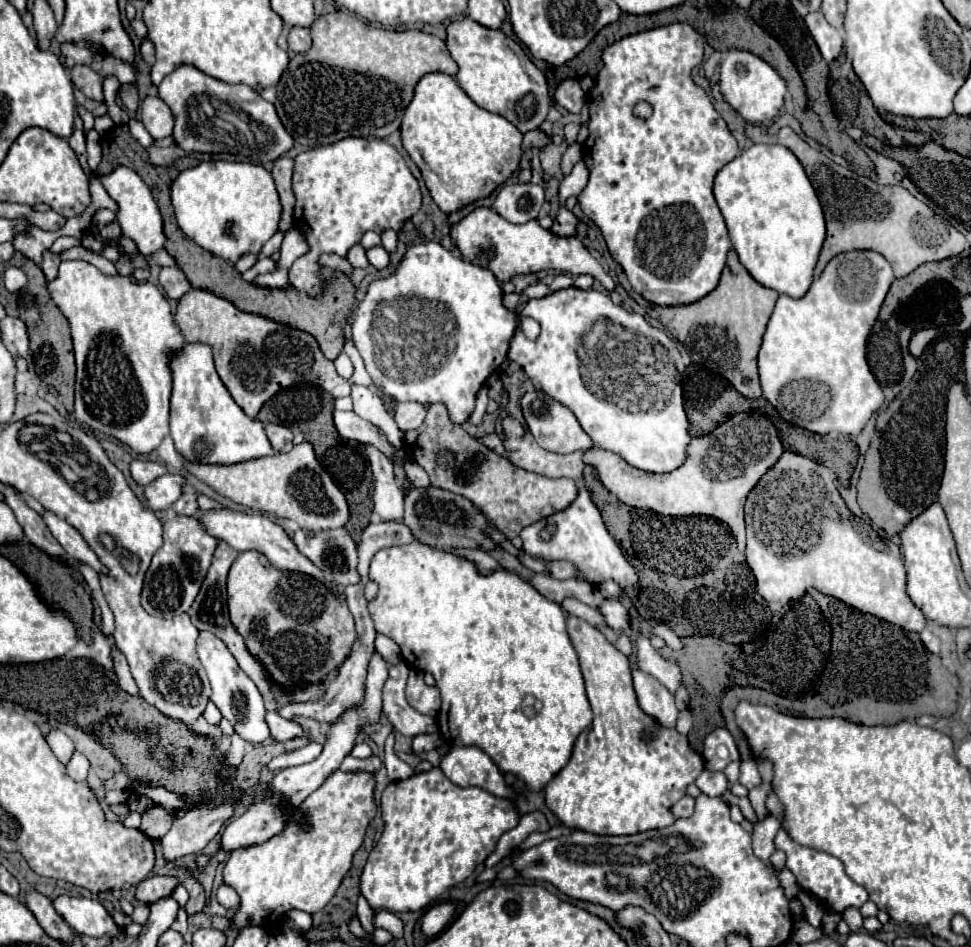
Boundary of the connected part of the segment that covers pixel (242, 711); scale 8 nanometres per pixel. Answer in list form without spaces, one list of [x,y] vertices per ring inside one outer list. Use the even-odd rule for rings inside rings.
[[[200,632],[198,656],[210,678],[210,686],[212,686],[210,700],[216,704],[216,708],[222,712],[222,716],[226,720],[230,720],[236,734],[250,744],[260,744],[260,742],[268,740],[270,730],[268,730],[268,722],[264,718],[266,708],[264,708],[262,694],[256,690],[256,684],[238,668],[234,656],[228,652],[226,644],[222,640],[218,640],[212,632]]]

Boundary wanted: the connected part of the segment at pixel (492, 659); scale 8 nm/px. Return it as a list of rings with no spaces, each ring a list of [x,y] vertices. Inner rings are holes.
[[[416,540],[408,546],[392,546],[392,548],[378,550],[370,564],[370,580],[378,584],[376,598],[368,602],[368,612],[374,620],[376,632],[386,634],[400,646],[402,658],[410,668],[430,672],[436,680],[436,688],[440,690],[440,696],[442,696],[442,708],[438,712],[438,728],[444,742],[450,746],[476,746],[484,750],[502,772],[512,772],[520,780],[524,780],[530,790],[544,788],[546,782],[550,782],[568,764],[568,758],[572,754],[572,746],[578,734],[592,724],[592,710],[586,698],[576,650],[566,632],[566,614],[562,606],[544,598],[528,580],[524,580],[516,572],[510,572],[506,568],[496,568],[490,574],[482,574],[472,560],[458,556],[446,548],[434,548]]]

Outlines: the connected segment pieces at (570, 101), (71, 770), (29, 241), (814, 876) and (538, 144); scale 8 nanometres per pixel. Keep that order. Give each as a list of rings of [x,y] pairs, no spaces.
[[[564,80],[554,92],[554,100],[558,104],[564,104],[568,112],[580,112],[580,108],[584,106],[584,96],[586,94],[578,80]]]
[[[74,752],[72,760],[70,760],[70,764],[68,764],[68,774],[70,774],[76,782],[84,782],[86,776],[88,776],[88,768],[90,768],[90,764],[88,764],[86,756],[82,756],[80,752]]]
[[[30,224],[26,232],[18,232],[14,236],[14,248],[20,250],[24,256],[28,256],[30,260],[34,260],[36,264],[40,264],[42,260],[42,252],[48,250],[52,246],[52,242],[62,236],[62,232],[44,232],[38,226]]]
[[[778,830],[774,844],[776,844],[778,850],[784,850],[784,852],[786,852],[786,868],[796,876],[796,882],[798,882],[804,890],[812,892],[812,894],[820,900],[820,904],[822,904],[826,910],[842,912],[842,910],[846,910],[846,908],[850,908],[850,906],[860,908],[860,906],[868,900],[868,892],[866,892],[862,886],[858,886],[858,884],[844,872],[844,864],[842,864],[838,858],[834,858],[834,856],[830,856],[830,854],[826,854],[826,852],[808,848],[808,846],[800,846],[800,844],[794,842],[784,830]]]
[[[536,128],[536,130],[528,130],[524,134],[524,142],[522,146],[524,148],[546,148],[548,146],[548,134],[542,130],[542,128]]]

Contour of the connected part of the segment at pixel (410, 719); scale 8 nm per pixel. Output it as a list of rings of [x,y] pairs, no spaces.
[[[404,662],[394,664],[390,668],[388,680],[382,690],[382,700],[384,700],[382,712],[388,716],[392,726],[404,736],[412,738],[418,734],[432,734],[436,720],[432,716],[424,716],[424,714],[416,712],[406,702],[404,690],[406,690],[406,682],[408,682],[408,672],[410,672],[410,668]]]

